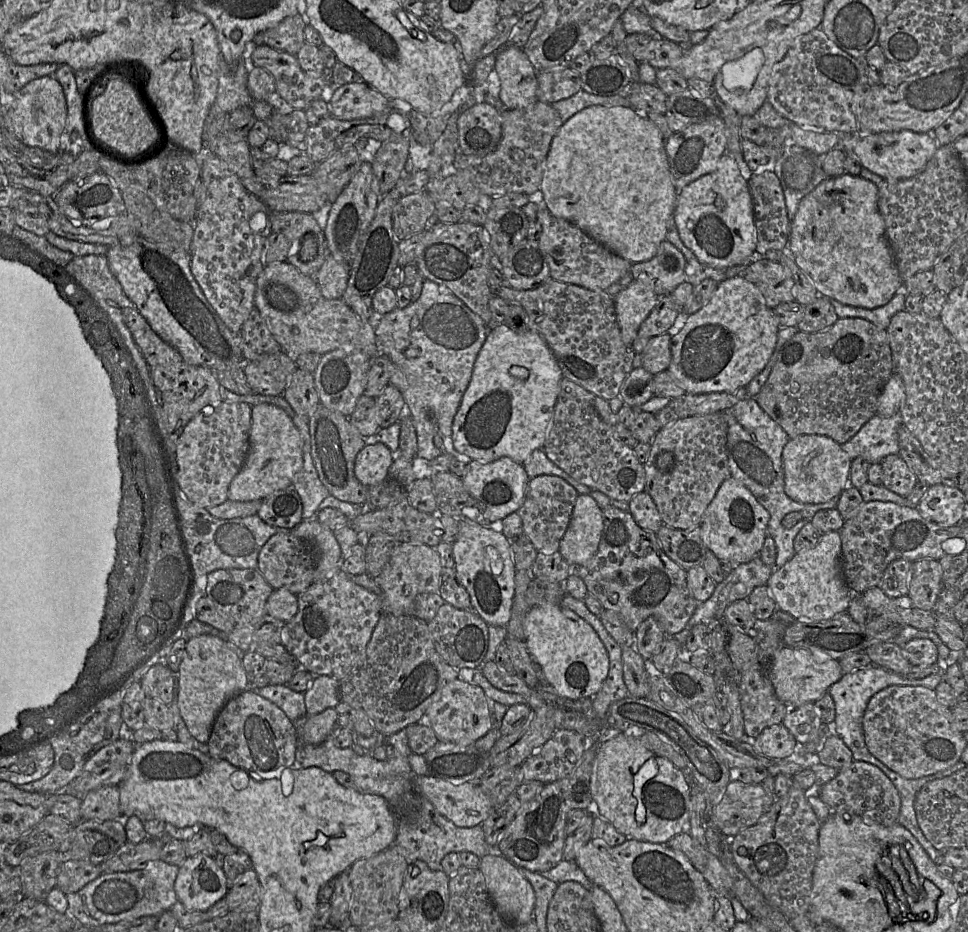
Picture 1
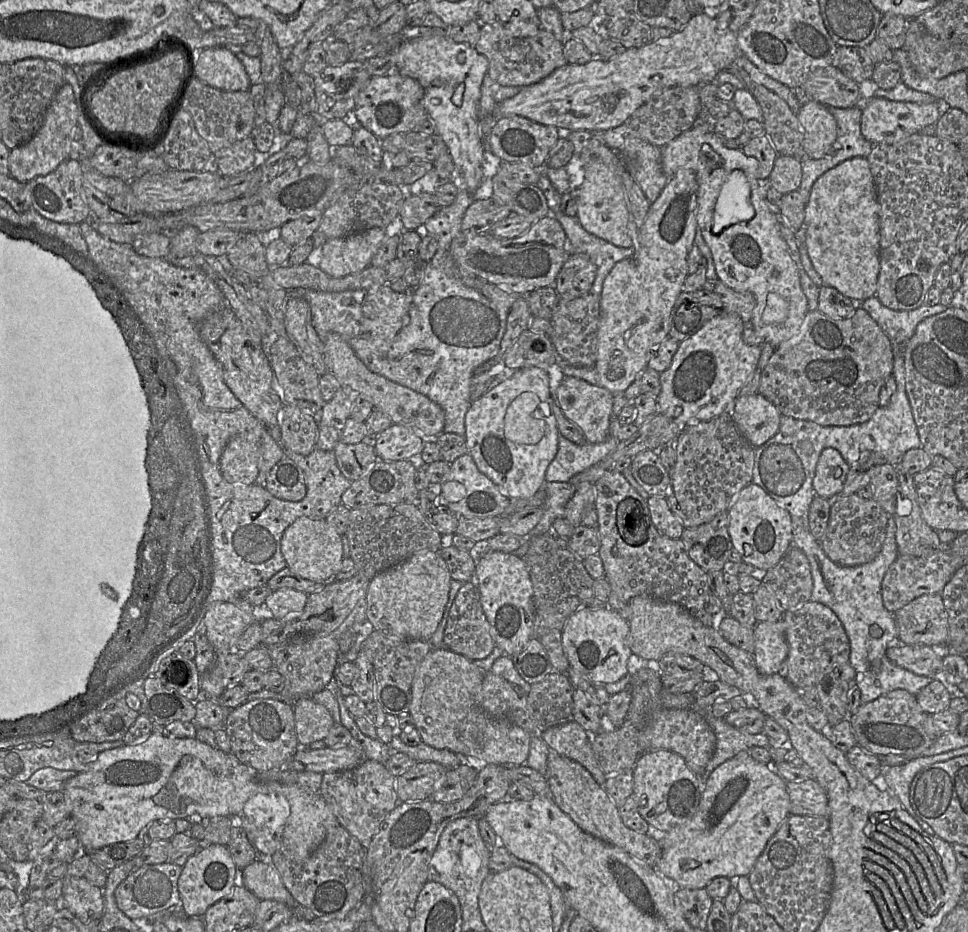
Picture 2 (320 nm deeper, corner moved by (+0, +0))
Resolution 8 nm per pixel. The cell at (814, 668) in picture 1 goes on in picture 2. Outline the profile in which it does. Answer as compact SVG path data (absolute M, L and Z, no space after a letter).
M898 644L886 650L887 658L896 666L917 675L937 678L941 674L943 647Z

